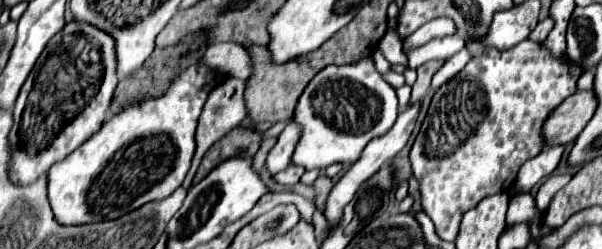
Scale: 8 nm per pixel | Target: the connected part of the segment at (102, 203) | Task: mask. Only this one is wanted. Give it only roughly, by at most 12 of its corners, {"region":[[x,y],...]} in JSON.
{"region":[[191,65],[47,173],[59,225],[173,193],[223,75]]}

